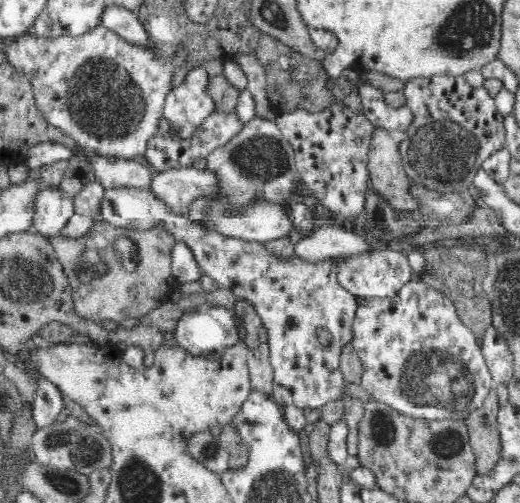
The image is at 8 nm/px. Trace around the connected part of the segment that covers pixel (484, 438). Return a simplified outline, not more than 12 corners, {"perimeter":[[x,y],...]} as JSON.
{"perimeter":[[493,388],[464,419],[477,475],[494,471],[503,439]]}

